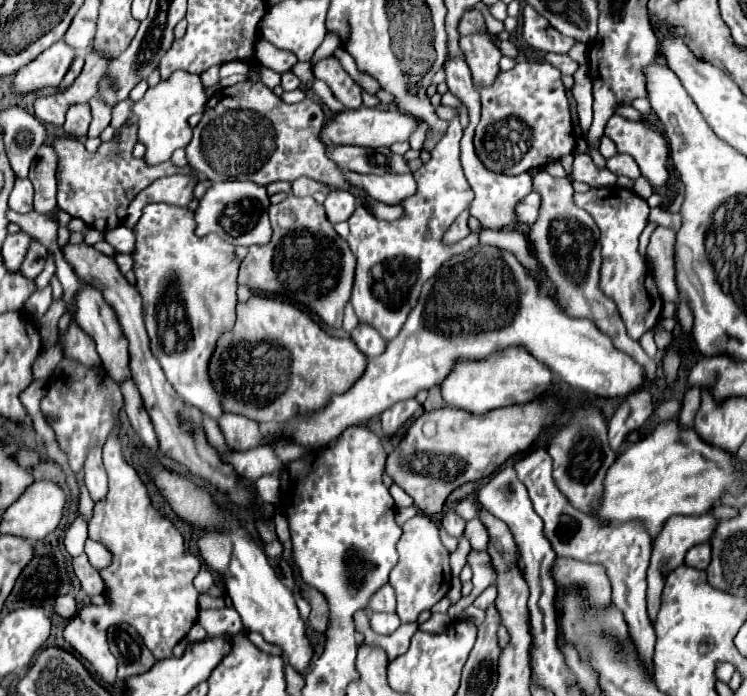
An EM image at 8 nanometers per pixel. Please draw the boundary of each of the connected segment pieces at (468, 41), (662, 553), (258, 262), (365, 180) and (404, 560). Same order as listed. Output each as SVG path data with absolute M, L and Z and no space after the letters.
M472 34L462 36L460 46L464 48L466 62L472 72L472 84L476 88L488 88L500 72L500 58L502 52L494 44L492 34Z
M702 514L702 516L670 516L664 522L660 534L652 540L652 556L650 556L650 566L648 566L648 614L652 616L652 622L656 620L656 614L660 610L660 596L662 596L662 588L664 588L664 580L666 580L668 572L672 572L674 568L684 564L684 554L692 546L708 542L714 528L716 528L716 518L710 516L710 514Z
M288 196L276 206L270 206L270 224L272 224L272 240L266 246L250 246L248 256L240 264L240 274L238 274L238 284L246 284L252 290L258 290L260 294L274 294L282 300L296 302L302 306L308 306L312 312L320 316L320 320L332 328L342 328L342 318L344 318L344 308L350 302L352 294L352 284L354 284L354 264L356 258L352 250L348 248L348 242L340 238L334 230L334 226L328 222L324 206L318 204L312 196L298 198L298 196Z
M346 172L352 184L360 184L374 200L384 204L402 204L406 198L416 194L416 180L408 176L360 176L358 172Z
M418 512L402 526L402 536L398 540L398 554L400 560L390 572L390 584L398 598L396 614L400 616L402 622L416 622L420 612L430 610L450 590L450 580L452 580L448 562L450 552L444 548L440 540L438 524L430 516Z

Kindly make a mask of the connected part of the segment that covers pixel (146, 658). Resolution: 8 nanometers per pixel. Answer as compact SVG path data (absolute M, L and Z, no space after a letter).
M130 624L112 626L108 630L108 644L110 644L110 652L118 660L120 680L126 680L128 676L134 674L144 674L156 664L156 658L146 648L136 628L132 628Z

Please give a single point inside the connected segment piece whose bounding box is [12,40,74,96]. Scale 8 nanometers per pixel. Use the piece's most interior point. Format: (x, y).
(48, 69)

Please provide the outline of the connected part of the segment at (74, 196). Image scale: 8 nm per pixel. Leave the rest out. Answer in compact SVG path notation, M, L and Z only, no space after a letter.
M136 124L124 128L118 138L112 142L104 142L96 152L88 152L84 144L72 136L58 136L54 140L56 154L60 156L60 172L58 174L58 208L66 210L70 216L84 220L88 226L96 230L110 230L124 222L128 204L136 198L138 192L148 188L154 180L172 176L178 168L168 160L158 166L148 166L142 160L132 156L132 148L136 144Z

